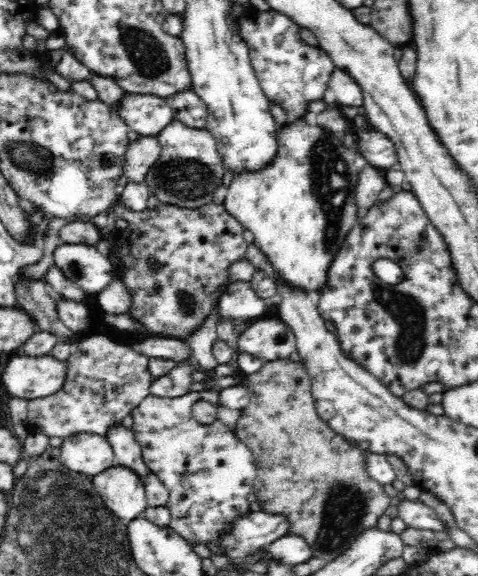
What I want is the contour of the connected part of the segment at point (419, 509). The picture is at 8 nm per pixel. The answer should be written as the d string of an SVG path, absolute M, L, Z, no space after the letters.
M419 499L416 501L400 500L398 503L398 517L411 528L447 532L446 526L439 520L437 513Z

